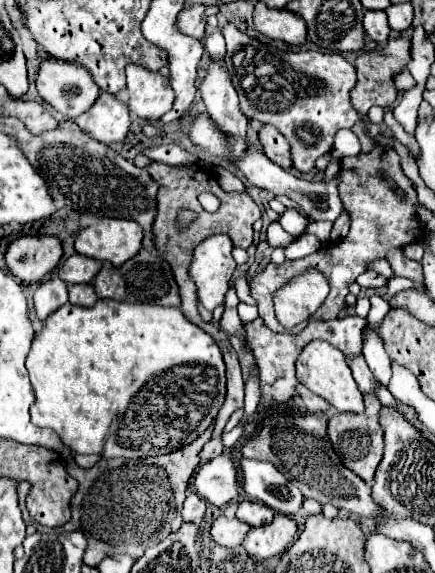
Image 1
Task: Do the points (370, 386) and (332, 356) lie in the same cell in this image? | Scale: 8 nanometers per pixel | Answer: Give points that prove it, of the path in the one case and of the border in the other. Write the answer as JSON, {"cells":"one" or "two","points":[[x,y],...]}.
{"cells":"two","points":[[345,355],[346,363],[350,367],[354,380],[356,381],[363,395]]}

